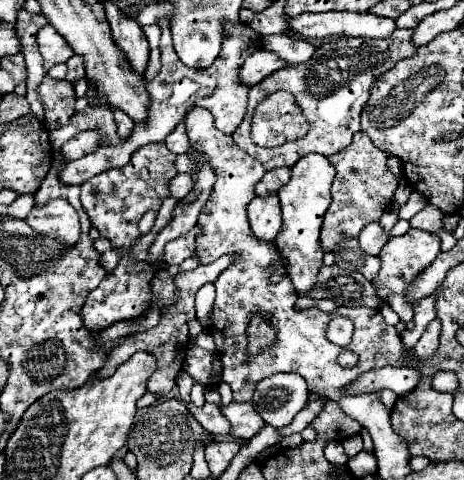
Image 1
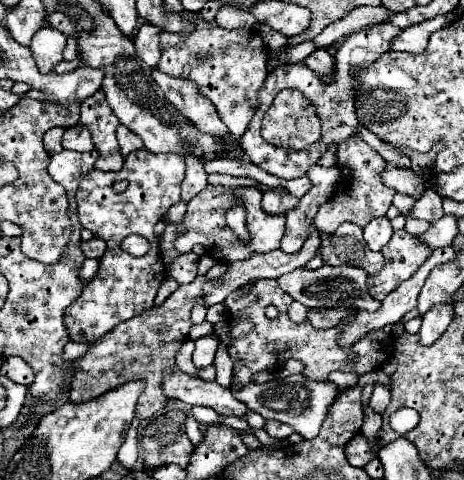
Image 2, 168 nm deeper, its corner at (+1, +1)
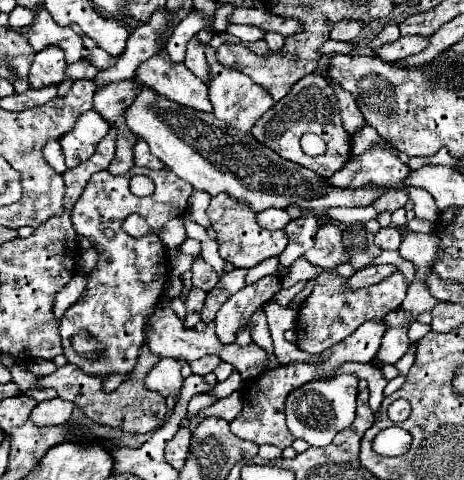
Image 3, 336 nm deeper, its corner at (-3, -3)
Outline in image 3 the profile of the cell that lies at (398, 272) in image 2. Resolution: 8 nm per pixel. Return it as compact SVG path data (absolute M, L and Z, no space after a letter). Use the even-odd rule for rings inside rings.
M324 270L316 278L312 294L304 300L304 304L298 310L298 318L296 318L298 342L296 342L296 346L308 354L318 354L318 352L328 350L336 342L350 336L366 320L384 320L388 312L398 310L406 296L406 288L408 286L404 282L402 272L394 272L390 278L382 280L380 284L352 290L352 288L348 288L346 278L342 278L338 272Z

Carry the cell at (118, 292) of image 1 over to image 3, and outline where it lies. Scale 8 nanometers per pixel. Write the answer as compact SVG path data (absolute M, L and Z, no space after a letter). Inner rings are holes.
M132 166L130 172L122 176L114 176L108 170L102 170L88 180L82 196L72 208L72 224L76 234L88 238L96 248L98 264L88 274L88 284L82 296L60 318L62 348L70 364L76 364L90 376L128 374L136 366L138 352L144 344L146 320L154 312L158 300L164 294L164 286L170 278L164 246L158 238L158 232L168 220L186 214L192 190L194 188L190 188L190 184L186 184L182 178L174 176L174 172L166 168L150 170ZM136 174L146 174L148 178L152 178L152 182L156 184L152 196L138 198L130 192L128 180ZM130 214L140 214L150 224L150 236L132 238L122 230L122 222ZM80 330L88 330L104 346L104 358L92 362L74 352L70 336Z

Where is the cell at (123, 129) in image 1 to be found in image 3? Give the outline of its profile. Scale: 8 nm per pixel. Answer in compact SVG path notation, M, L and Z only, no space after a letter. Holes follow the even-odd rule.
M144 140L136 142L136 146L134 146L134 162L136 162L138 166L148 166L148 168L152 168L152 170L162 170L162 168L164 168L162 160L158 160L158 158L150 152L150 148L148 148L148 144L146 144Z

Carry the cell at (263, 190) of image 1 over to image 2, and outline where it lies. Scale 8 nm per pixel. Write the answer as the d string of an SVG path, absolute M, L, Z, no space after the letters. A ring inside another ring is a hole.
M276 186L276 188L270 188L264 192L264 198L262 198L262 208L264 212L268 214L280 214L280 212L286 212L290 208L294 208L298 204L298 198L292 196L290 192L286 192L282 186Z

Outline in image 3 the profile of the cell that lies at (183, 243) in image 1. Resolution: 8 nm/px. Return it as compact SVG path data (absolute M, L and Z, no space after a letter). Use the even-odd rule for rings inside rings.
M218 194L210 200L210 206L206 210L212 228L218 232L216 240L220 244L220 256L228 262L232 262L236 268L252 268L260 264L262 260L270 256L280 256L280 252L286 248L288 238L284 230L264 230L256 224L256 212L252 212L246 204L232 200L226 194Z

